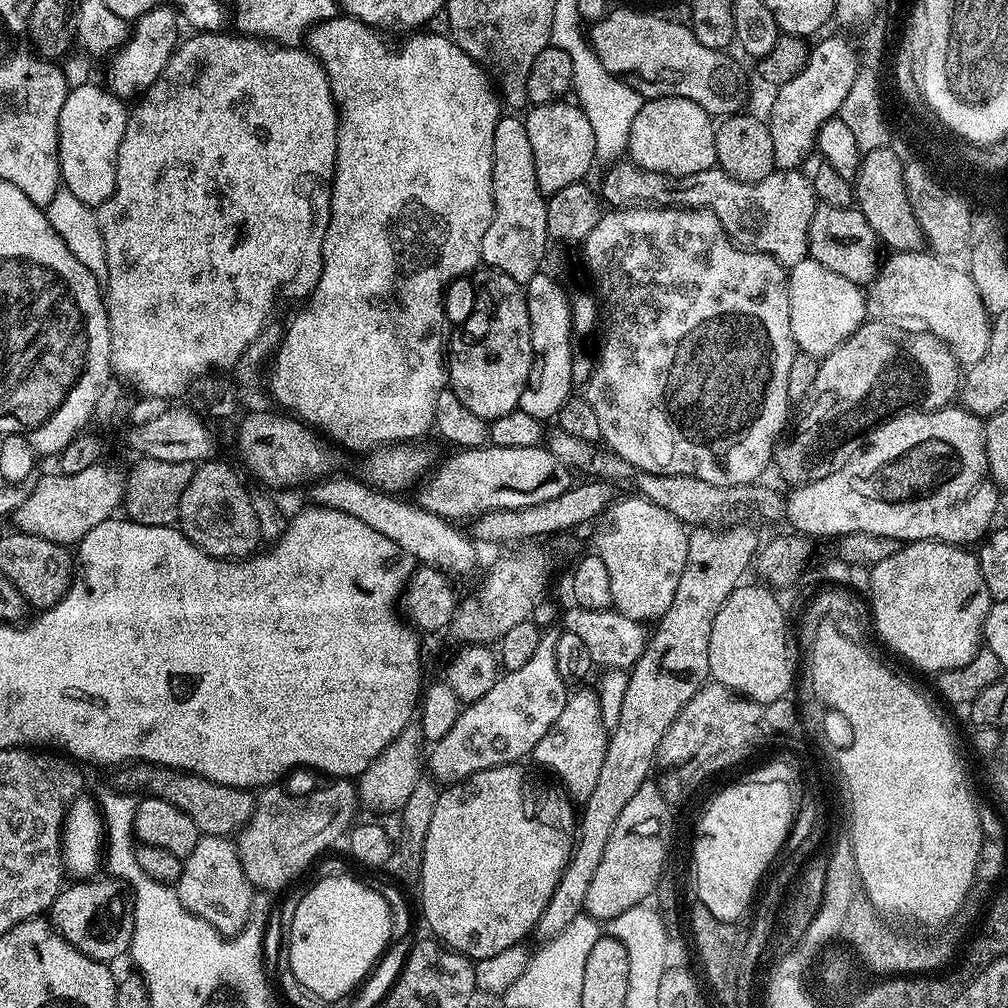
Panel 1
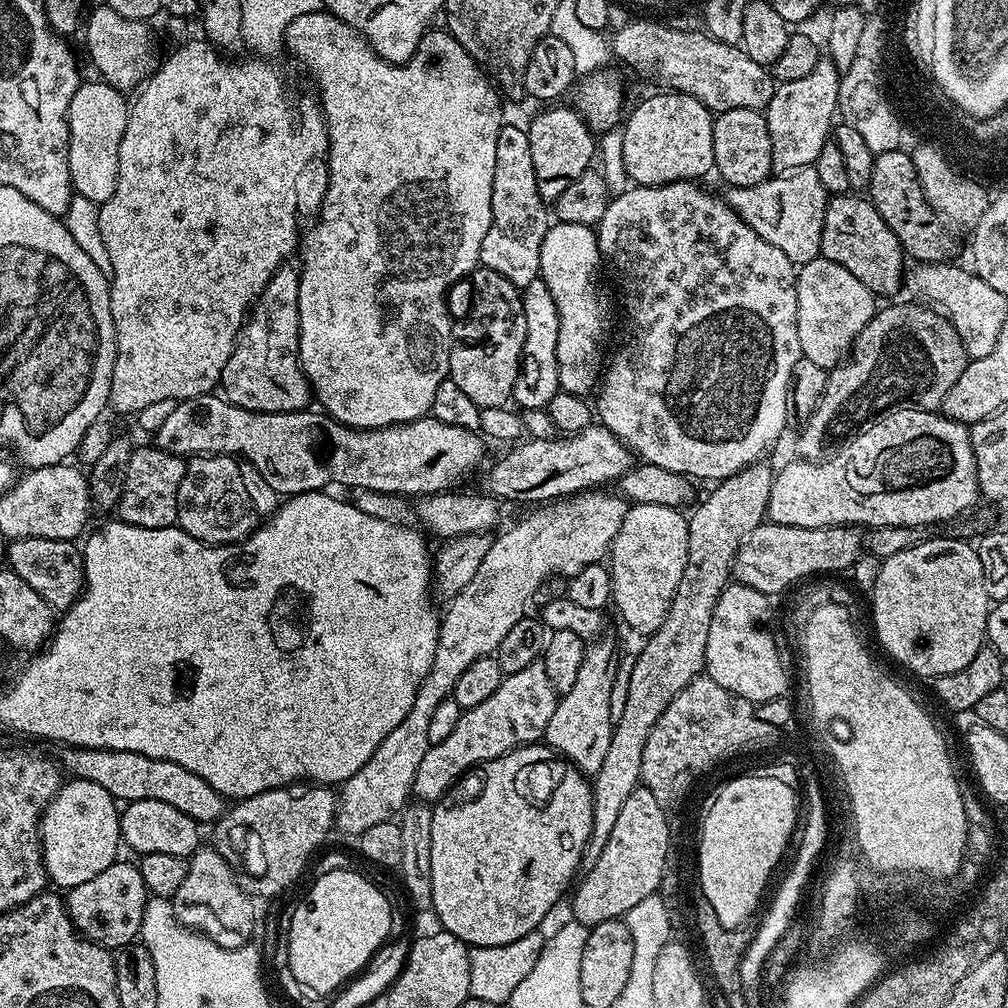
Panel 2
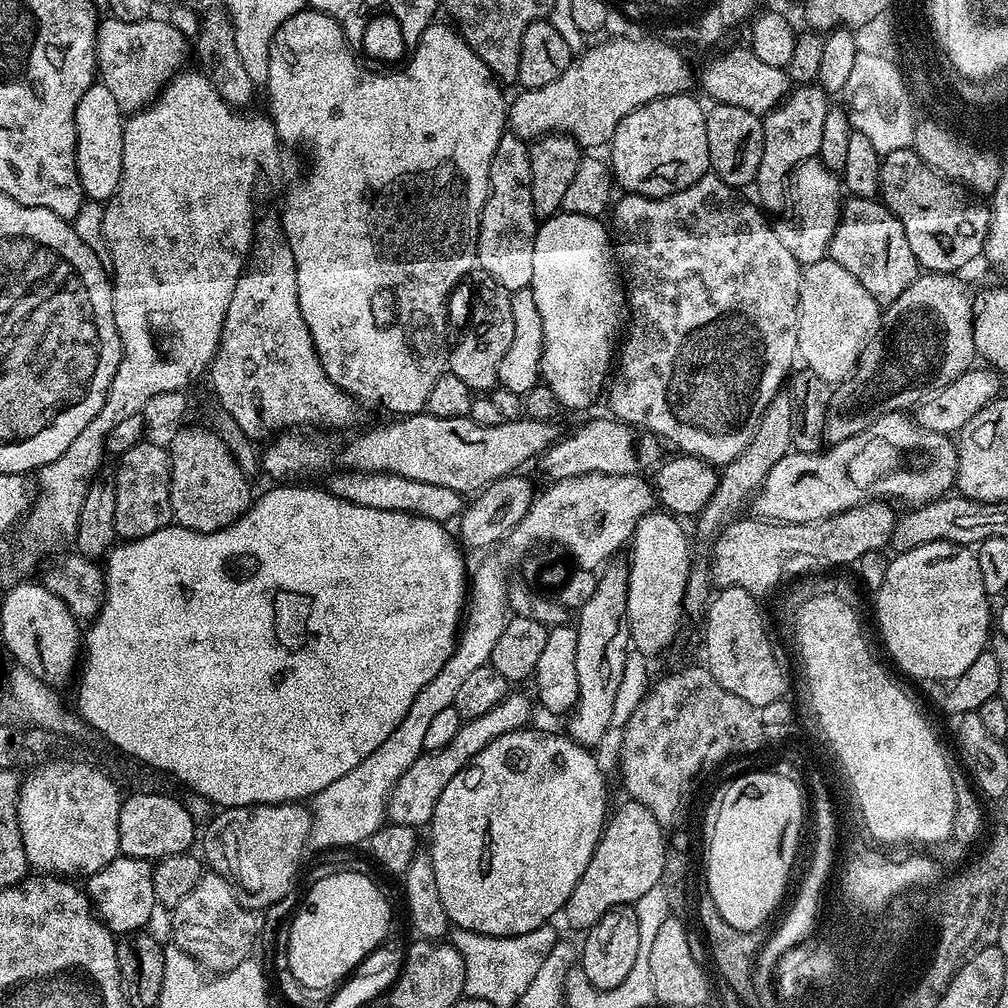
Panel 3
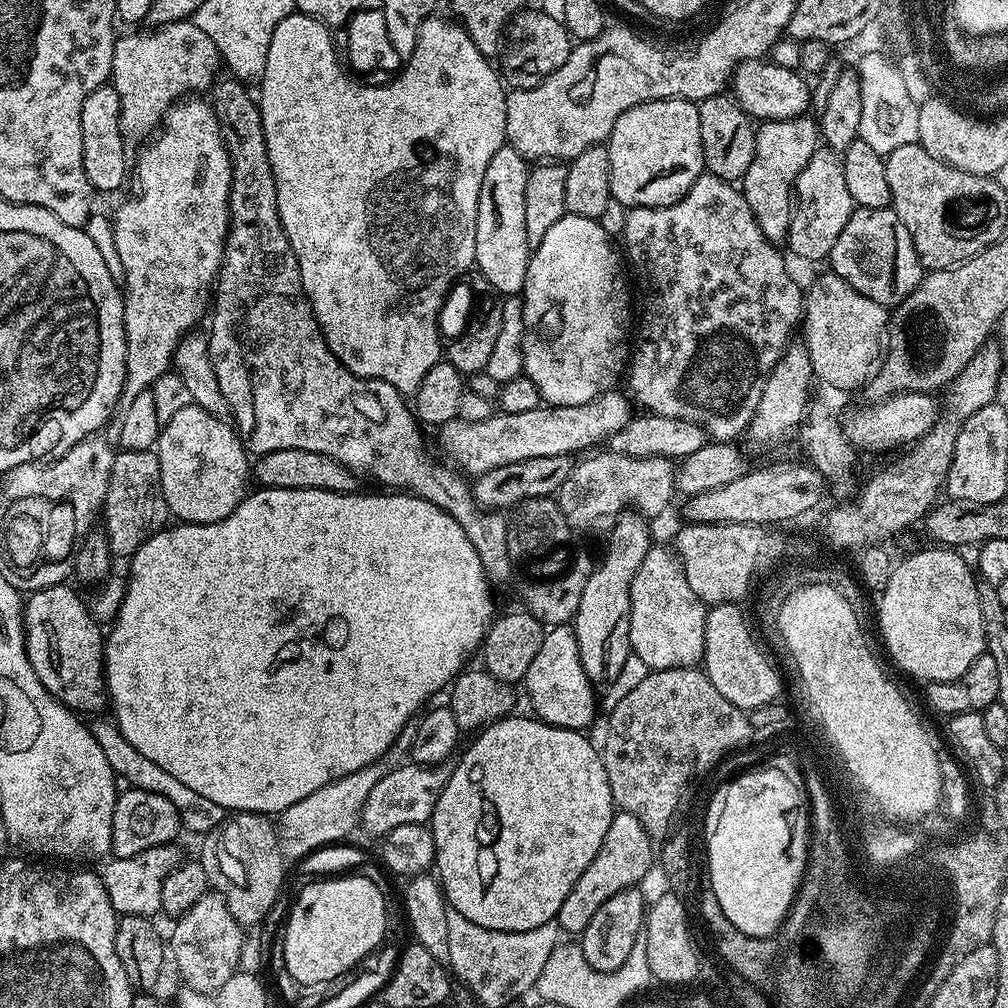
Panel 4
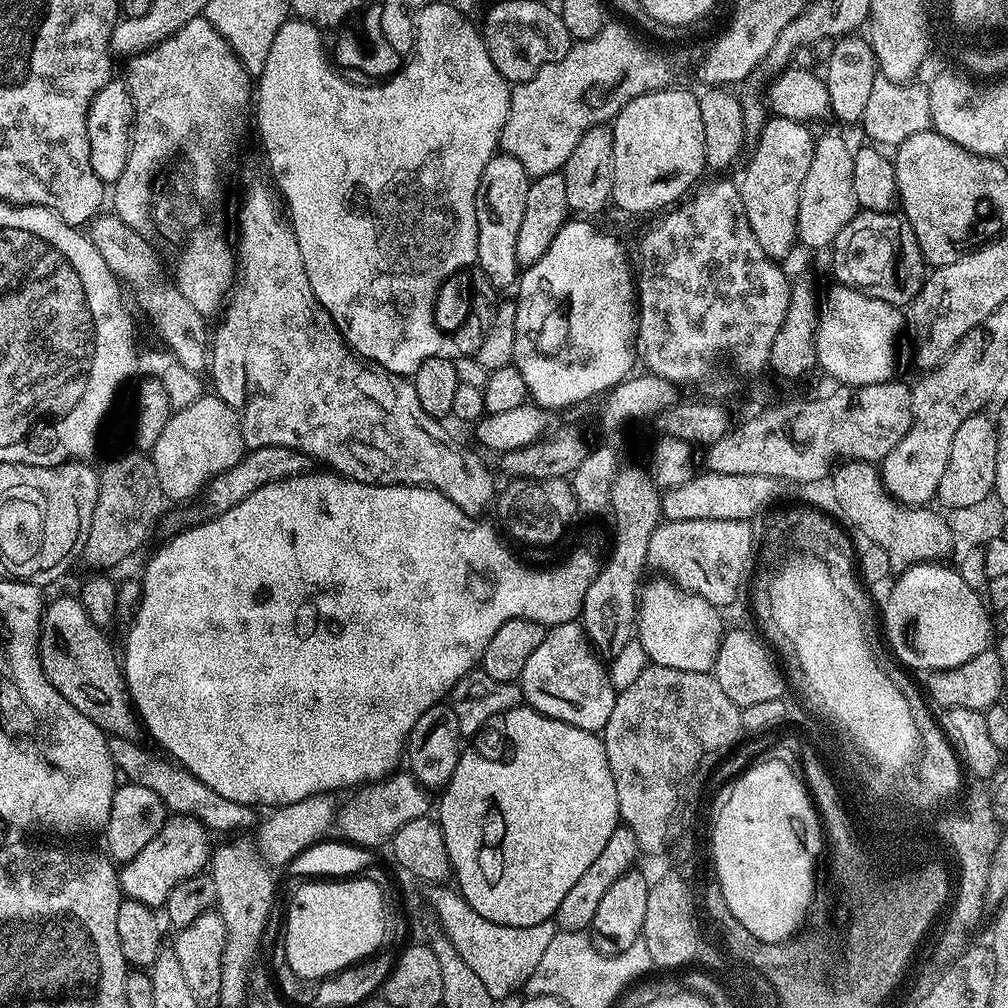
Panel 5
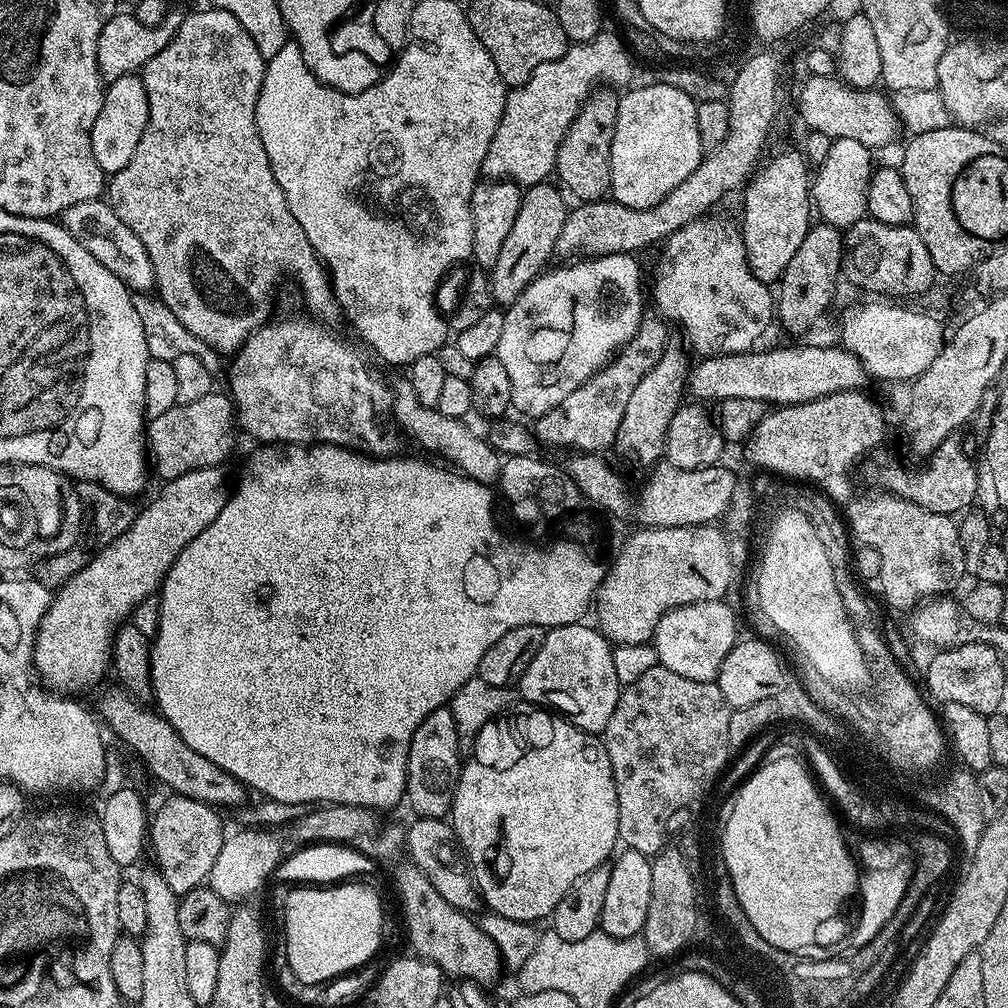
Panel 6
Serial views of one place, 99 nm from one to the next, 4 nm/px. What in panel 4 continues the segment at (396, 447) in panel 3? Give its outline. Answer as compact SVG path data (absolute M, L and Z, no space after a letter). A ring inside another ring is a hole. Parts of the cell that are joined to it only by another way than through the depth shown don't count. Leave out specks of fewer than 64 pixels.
M605 390L590 402L582 402L578 406L541 406L525 410L523 414L500 412L482 422L466 422L457 418L439 425L440 448L461 473L472 478L490 470L498 470L498 466L526 462L526 458L572 456L580 451L583 453L603 445L615 432L622 430L626 422L632 420L633 401L625 393L624 397L616 391Z

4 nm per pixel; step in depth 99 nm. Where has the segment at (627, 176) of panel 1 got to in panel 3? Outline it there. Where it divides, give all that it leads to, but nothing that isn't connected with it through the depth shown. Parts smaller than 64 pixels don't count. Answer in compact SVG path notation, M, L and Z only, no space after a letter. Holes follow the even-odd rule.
M813 158L802 162L788 178L786 189L786 215L781 224L775 225L778 238L782 238L786 250L794 254L801 266L825 259L828 247L834 238L834 230L842 215L842 180L831 172L821 160Z

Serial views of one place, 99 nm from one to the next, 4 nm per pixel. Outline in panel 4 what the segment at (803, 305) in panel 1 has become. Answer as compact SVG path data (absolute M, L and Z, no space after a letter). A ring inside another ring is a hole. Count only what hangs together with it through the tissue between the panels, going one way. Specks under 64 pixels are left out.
M825 272L825 276L818 277L806 288L802 313L802 343L808 347L812 374L819 383L821 380L832 388L859 389L871 377L868 375L872 372L876 355L881 355L889 313L885 305L858 294L854 286L847 284L835 272Z

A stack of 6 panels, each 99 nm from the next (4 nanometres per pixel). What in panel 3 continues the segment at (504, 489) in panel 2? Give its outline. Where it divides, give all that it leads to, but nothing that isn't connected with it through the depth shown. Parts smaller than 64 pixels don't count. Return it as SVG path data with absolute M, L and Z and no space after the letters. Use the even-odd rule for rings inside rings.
M615 418L607 419L592 420L589 424L582 425L577 432L572 432L569 436L567 433L548 447L548 451L539 457L538 465L549 476L549 481L565 480L591 472L640 474L645 471L643 468L651 469L661 463L660 437L637 428L635 424L625 424Z

